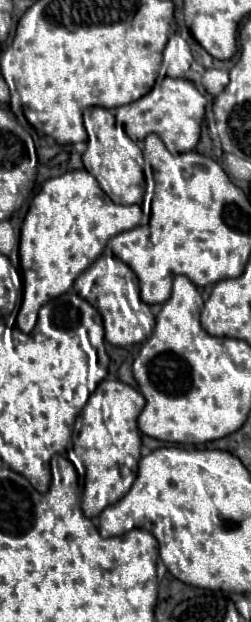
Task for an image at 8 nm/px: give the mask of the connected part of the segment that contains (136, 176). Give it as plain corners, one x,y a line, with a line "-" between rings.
91,107
85,111
84,127
87,132
87,151
83,153
84,168
99,181
101,189
109,195
113,203
119,205
139,205
143,217
140,226
149,231
149,219
153,209
153,195
155,195
155,179
151,167
145,167
143,153
133,137
125,133
121,125
117,125
115,111
103,107

